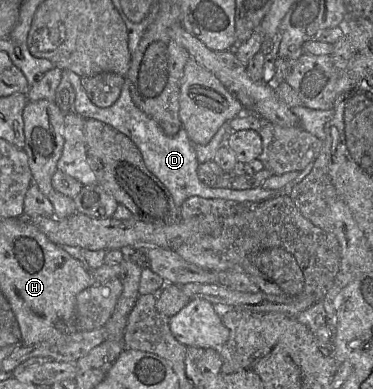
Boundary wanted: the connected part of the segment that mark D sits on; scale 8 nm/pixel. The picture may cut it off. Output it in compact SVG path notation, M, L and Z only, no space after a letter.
M63 71L66 74L74 90L73 111L83 119L96 119L113 126L126 136L128 136L141 152L142 158L147 168L167 187L175 205L180 208L182 203L193 195L198 195L207 199L225 199L233 200L242 204L254 204L272 198L281 193L263 188L262 186L234 190L230 188L215 188L204 184L197 175L199 165L194 144L189 139L186 131L181 130L174 136L168 136L164 133L158 123L139 109L133 102L129 80L124 79L119 98L109 107L101 108L96 106L88 98L81 85L81 77L72 71Z

